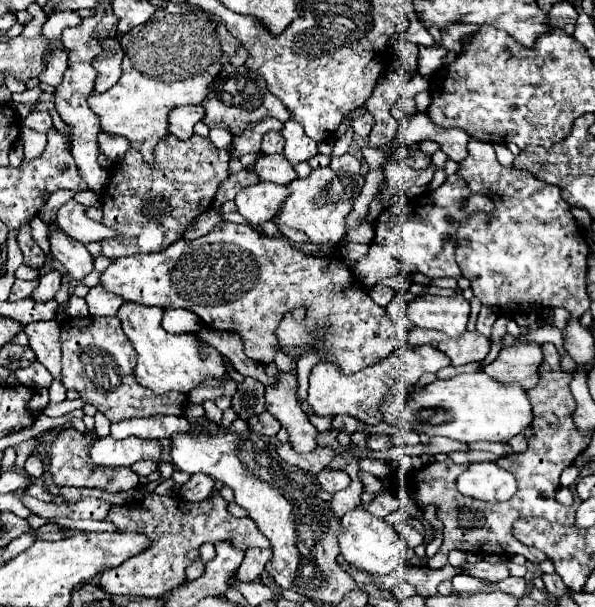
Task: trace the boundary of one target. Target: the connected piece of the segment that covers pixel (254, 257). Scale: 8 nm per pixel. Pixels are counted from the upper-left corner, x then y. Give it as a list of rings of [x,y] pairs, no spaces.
[[[219,222],[215,230],[195,240],[175,240],[169,248],[153,254],[133,254],[121,256],[109,264],[107,270],[101,272],[99,284],[111,292],[121,296],[123,300],[139,302],[145,306],[167,308],[189,308],[195,312],[207,326],[213,330],[237,332],[243,338],[245,354],[257,362],[273,362],[275,350],[279,350],[279,342],[275,338],[275,330],[283,318],[283,314],[307,306],[307,326],[325,326],[325,336],[311,350],[327,350],[323,360],[335,362],[343,372],[359,372],[365,366],[373,366],[385,360],[395,348],[403,346],[403,340],[397,340],[395,324],[389,320],[385,308],[377,306],[365,288],[359,288],[359,282],[353,278],[353,272],[345,266],[343,258],[325,256],[305,256],[303,252],[291,248],[285,240],[261,238],[249,224],[231,224]]]

